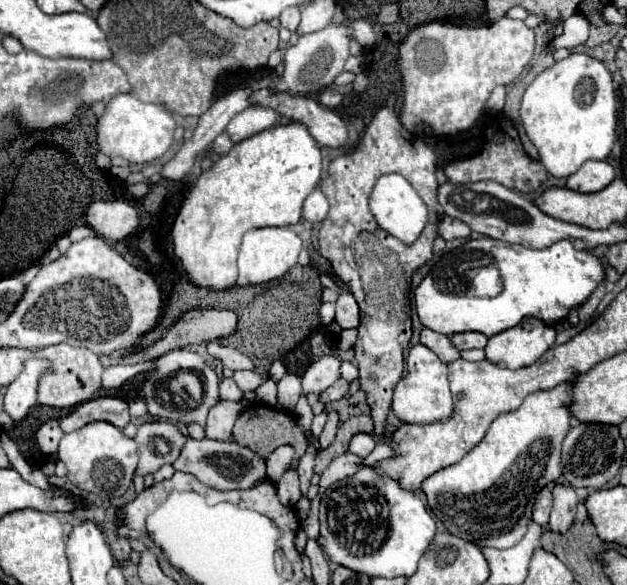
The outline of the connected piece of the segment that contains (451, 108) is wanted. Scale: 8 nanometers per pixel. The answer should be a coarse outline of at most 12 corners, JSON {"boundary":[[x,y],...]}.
{"boundary":[[434,21],[400,47],[402,125],[458,135],[532,59],[534,29]]}

